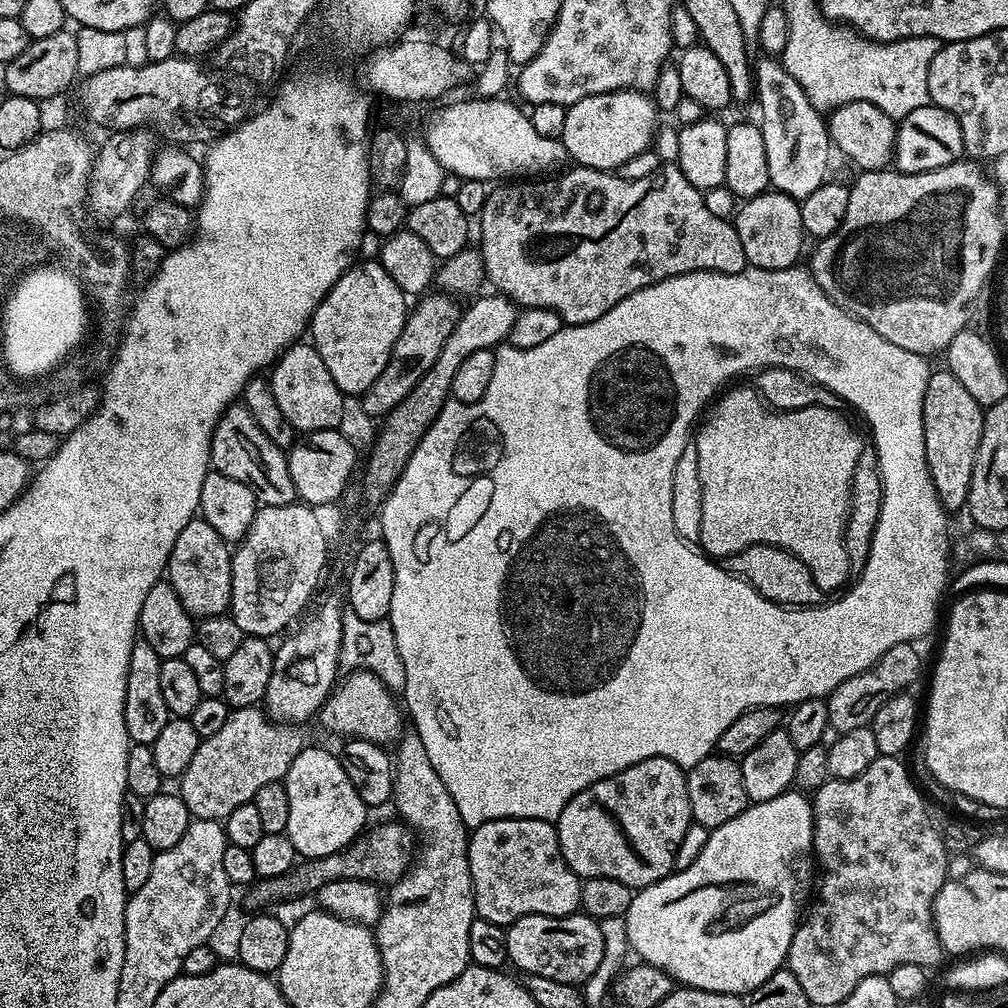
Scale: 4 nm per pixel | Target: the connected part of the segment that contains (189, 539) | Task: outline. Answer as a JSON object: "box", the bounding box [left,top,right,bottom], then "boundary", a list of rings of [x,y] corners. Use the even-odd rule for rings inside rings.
{"box":[166,518,232,617],"boundary":[[[202,518],[186,522],[182,534],[178,534],[178,542],[174,542],[174,550],[170,550],[166,579],[174,586],[178,598],[182,598],[182,606],[186,606],[192,617],[225,615],[232,603],[232,552],[229,541],[223,540],[218,530]]]}

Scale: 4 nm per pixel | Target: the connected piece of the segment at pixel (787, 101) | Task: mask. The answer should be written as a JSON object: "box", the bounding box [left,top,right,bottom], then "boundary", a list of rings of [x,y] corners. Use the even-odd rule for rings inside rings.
{"box":[754,54,832,201],"boundary":[[[766,54],[759,61],[756,60],[754,81],[756,101],[760,106],[758,123],[765,143],[769,185],[797,201],[804,200],[828,178],[826,174],[830,166],[832,143],[827,121],[779,59]]]}

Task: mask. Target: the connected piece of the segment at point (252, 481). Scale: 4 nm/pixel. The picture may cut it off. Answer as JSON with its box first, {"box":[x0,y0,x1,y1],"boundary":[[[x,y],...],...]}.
{"box":[212,402,297,506],"boundary":[[[237,402],[224,411],[212,435],[212,462],[215,471],[226,474],[226,478],[234,478],[255,494],[261,505],[286,506],[297,503],[294,478],[290,478],[288,458],[285,449],[274,446],[262,430],[258,430],[258,422],[248,415],[243,403]]]}

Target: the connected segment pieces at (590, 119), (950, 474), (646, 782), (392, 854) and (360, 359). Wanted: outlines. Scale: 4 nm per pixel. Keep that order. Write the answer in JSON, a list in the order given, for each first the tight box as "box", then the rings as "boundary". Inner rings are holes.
[{"box":[560,88,656,172],"boundary":[[[623,88],[617,92],[594,94],[567,105],[566,126],[560,139],[569,157],[581,168],[596,168],[599,172],[620,170],[623,164],[640,156],[652,144],[656,132],[656,101],[647,91]]]},{"box":[922,370,985,509],"boundary":[[[947,370],[933,371],[928,377],[922,402],[922,422],[926,434],[926,466],[936,487],[940,503],[945,509],[963,509],[968,503],[968,487],[974,474],[974,458],[982,438],[985,409],[974,402],[966,386]]]},{"box":[554,756,694,890],"boundary":[[[665,756],[646,758],[574,794],[554,823],[562,854],[576,876],[584,880],[614,878],[618,882],[626,882],[626,886],[634,890],[650,886],[666,878],[676,868],[678,846],[682,846],[682,837],[694,823],[685,769]]]},{"box":[247,823,418,906],"boundary":[[[395,823],[382,824],[372,833],[369,831],[363,837],[364,844],[356,842],[345,848],[343,852],[335,852],[317,860],[304,860],[297,863],[296,867],[285,876],[269,880],[261,879],[247,889],[249,902],[260,906],[270,903],[271,900],[288,900],[291,896],[302,895],[303,892],[314,894],[319,888],[326,886],[326,882],[335,880],[370,880],[381,886],[391,885],[412,867],[414,853],[418,848],[417,837],[403,823]]]},{"box":[310,259,410,397],"boundary":[[[375,259],[368,260],[365,264],[360,263],[353,263],[352,267],[344,271],[342,278],[334,282],[326,298],[322,298],[322,302],[314,310],[310,325],[310,342],[316,347],[318,354],[322,354],[322,362],[326,362],[330,378],[334,378],[340,391],[349,397],[356,395],[359,397],[367,392],[370,386],[374,386],[378,374],[386,370],[386,362],[394,350],[394,342],[398,342],[410,311],[410,304],[404,291]]]}]

